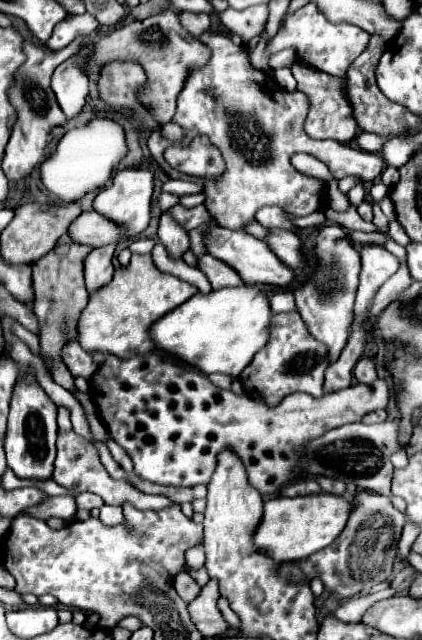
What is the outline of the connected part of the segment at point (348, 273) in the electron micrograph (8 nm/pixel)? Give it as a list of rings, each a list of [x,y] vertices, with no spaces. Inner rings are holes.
[[[337,224],[323,226],[315,238],[313,252],[317,256],[317,266],[313,276],[299,288],[295,288],[295,302],[301,318],[305,320],[309,332],[329,346],[329,362],[335,362],[347,342],[349,326],[353,320],[353,302],[359,286],[361,260],[359,252],[351,246],[351,238],[347,230]]]

